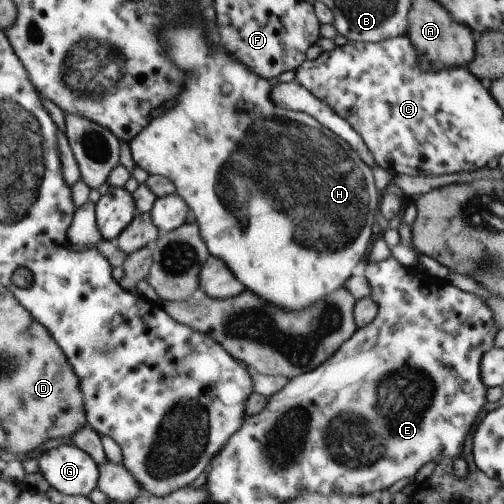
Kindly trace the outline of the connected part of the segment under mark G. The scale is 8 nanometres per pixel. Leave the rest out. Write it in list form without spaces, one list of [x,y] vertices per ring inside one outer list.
[[[64,444],[41,451],[37,460],[41,476],[44,476],[50,488],[60,493],[87,497],[97,486],[97,463],[75,445]]]

